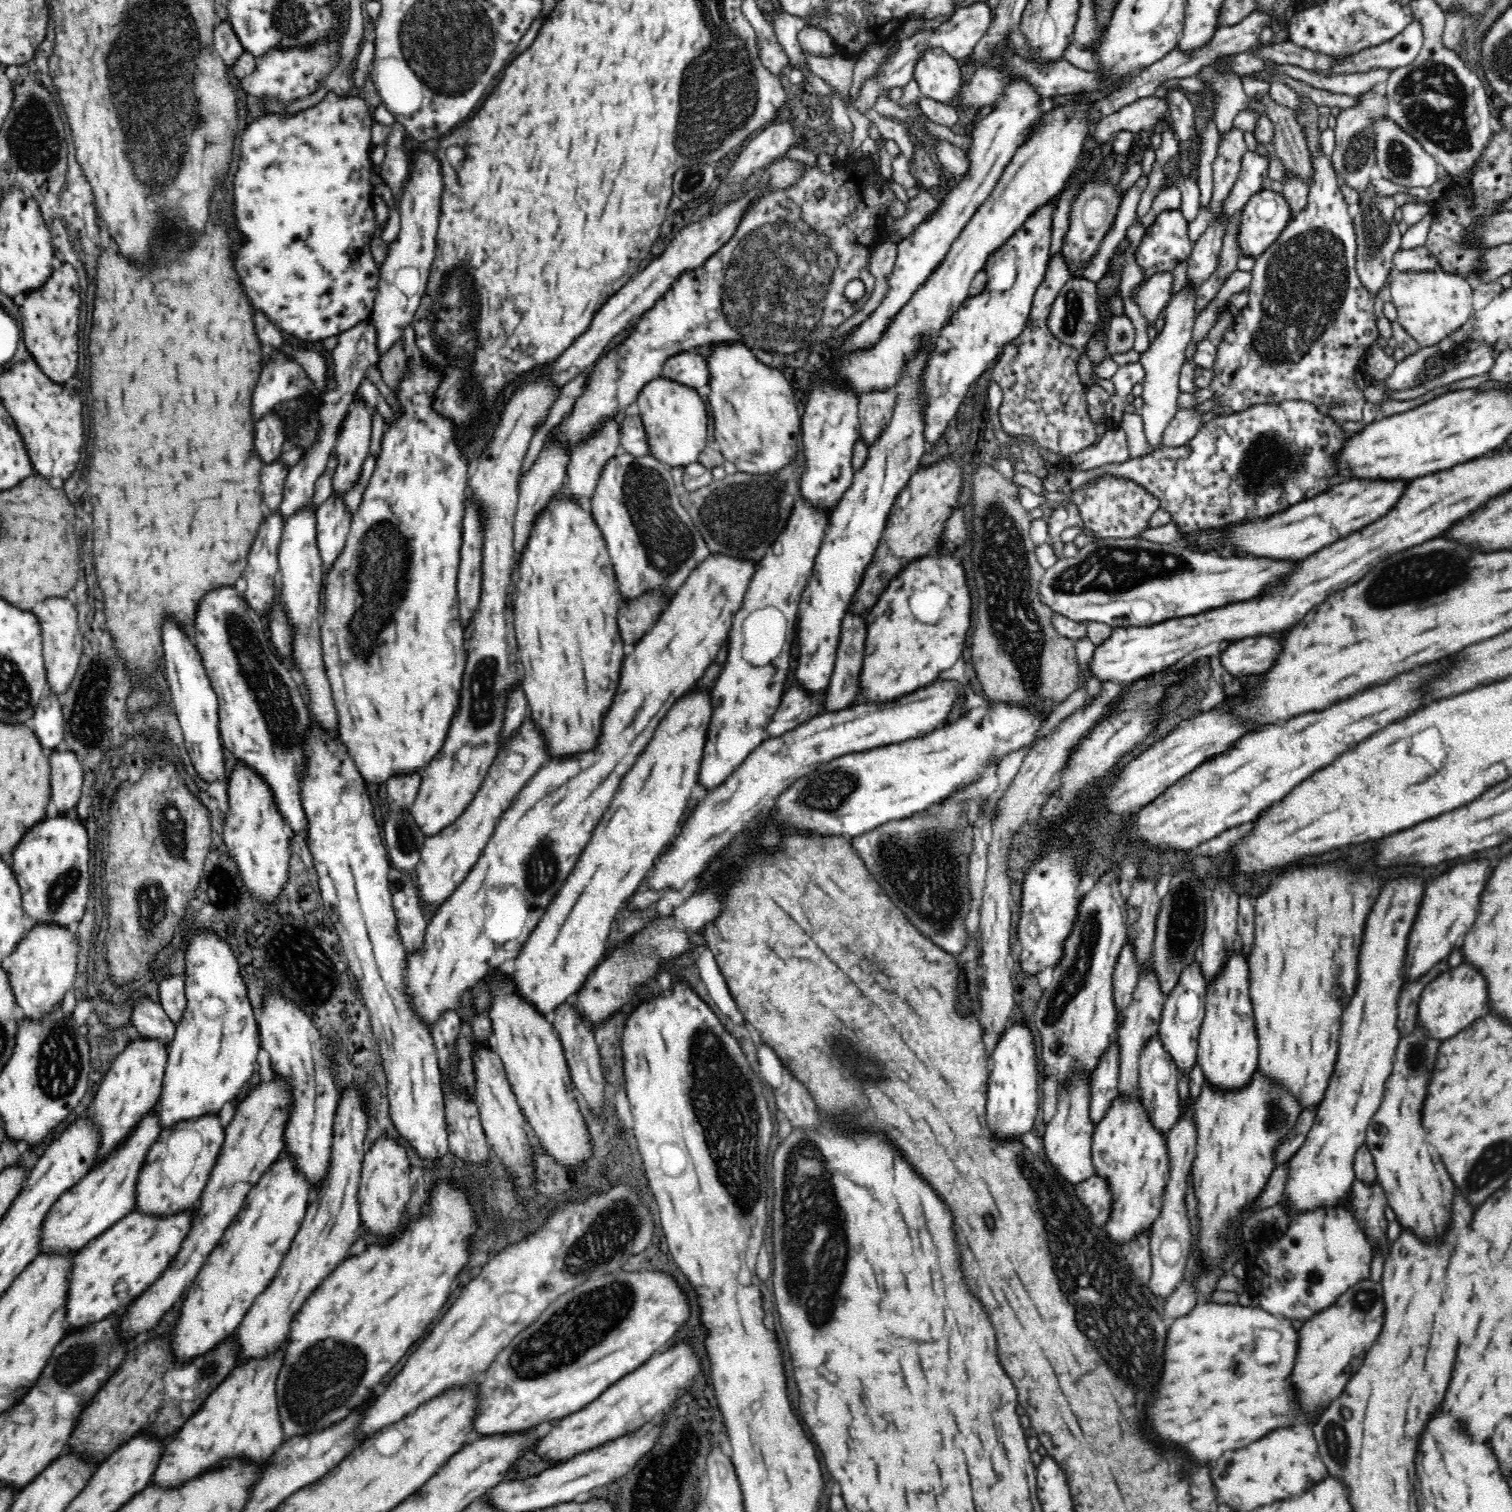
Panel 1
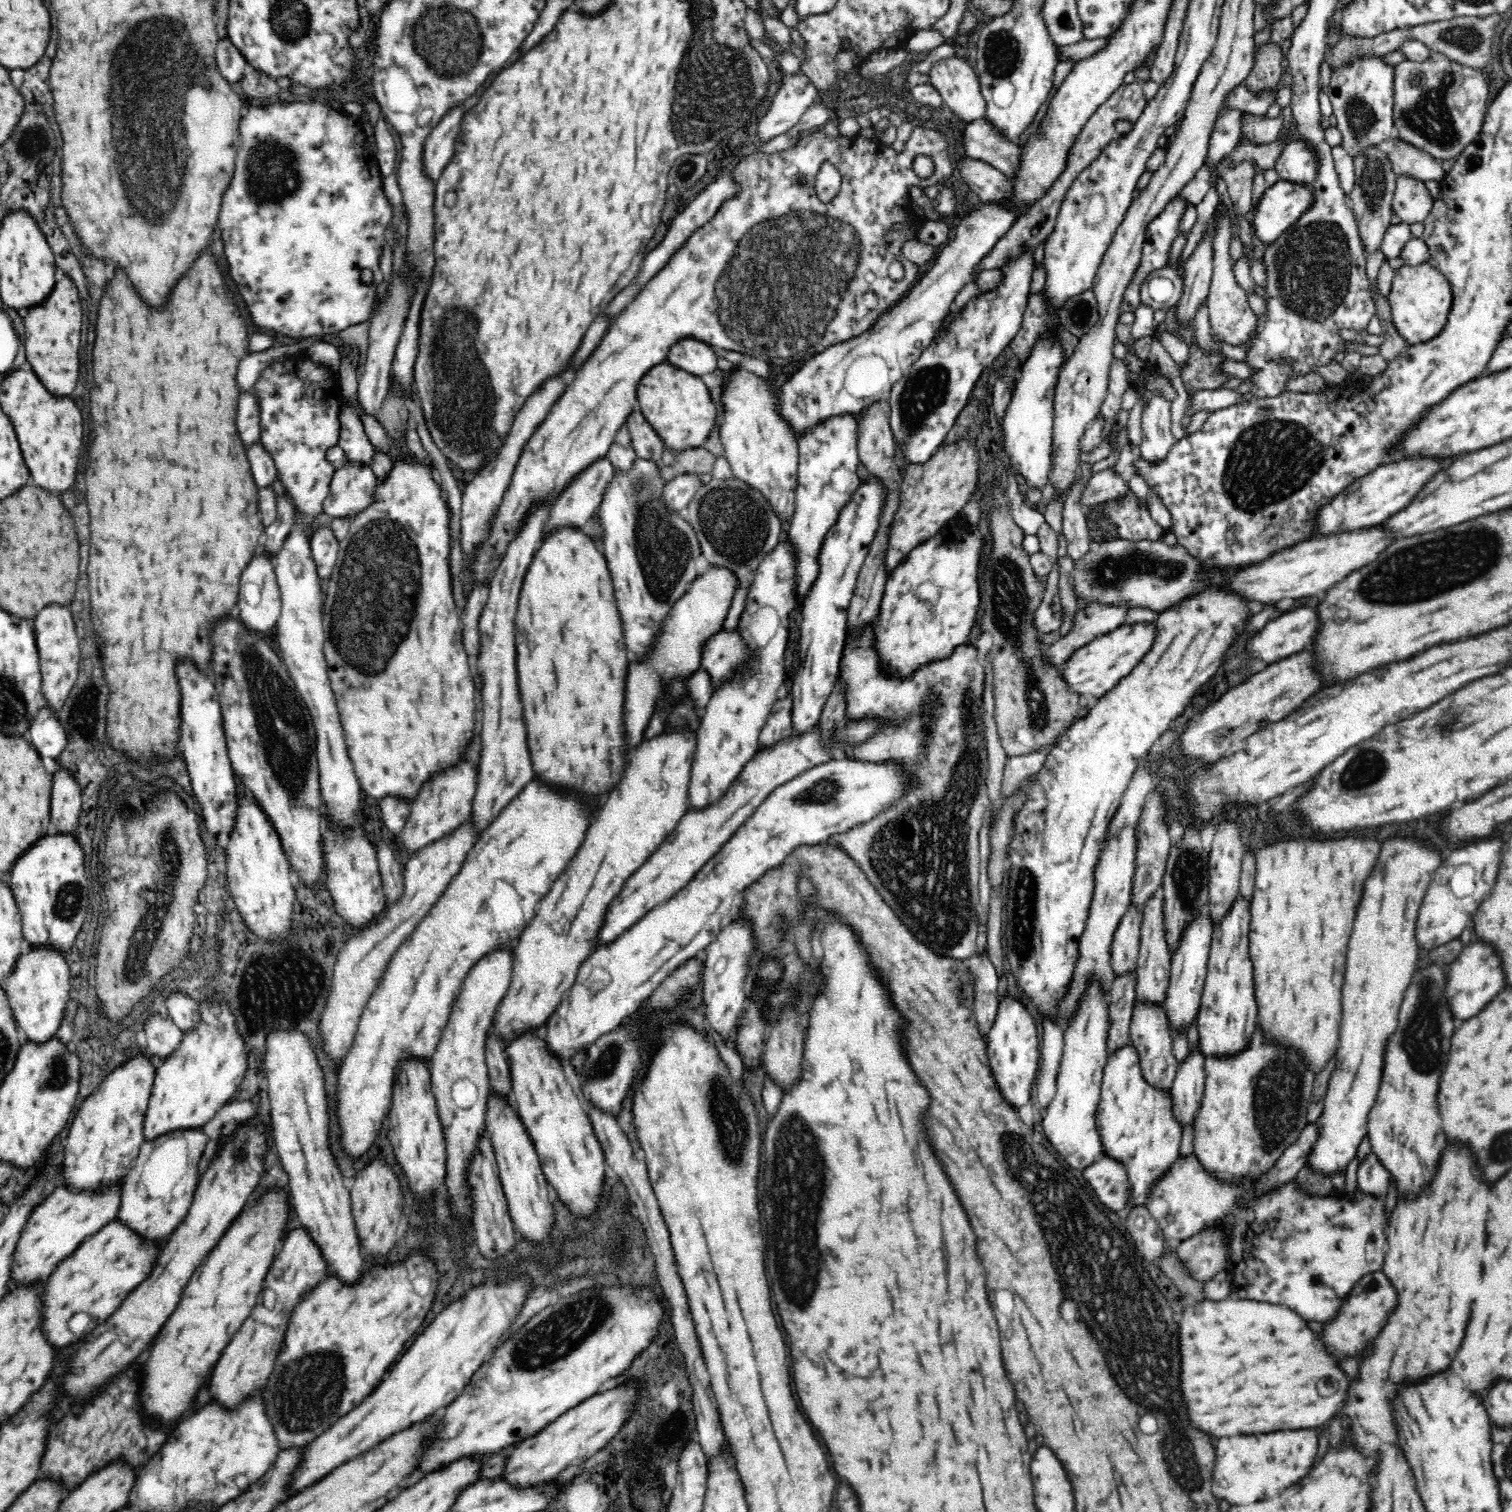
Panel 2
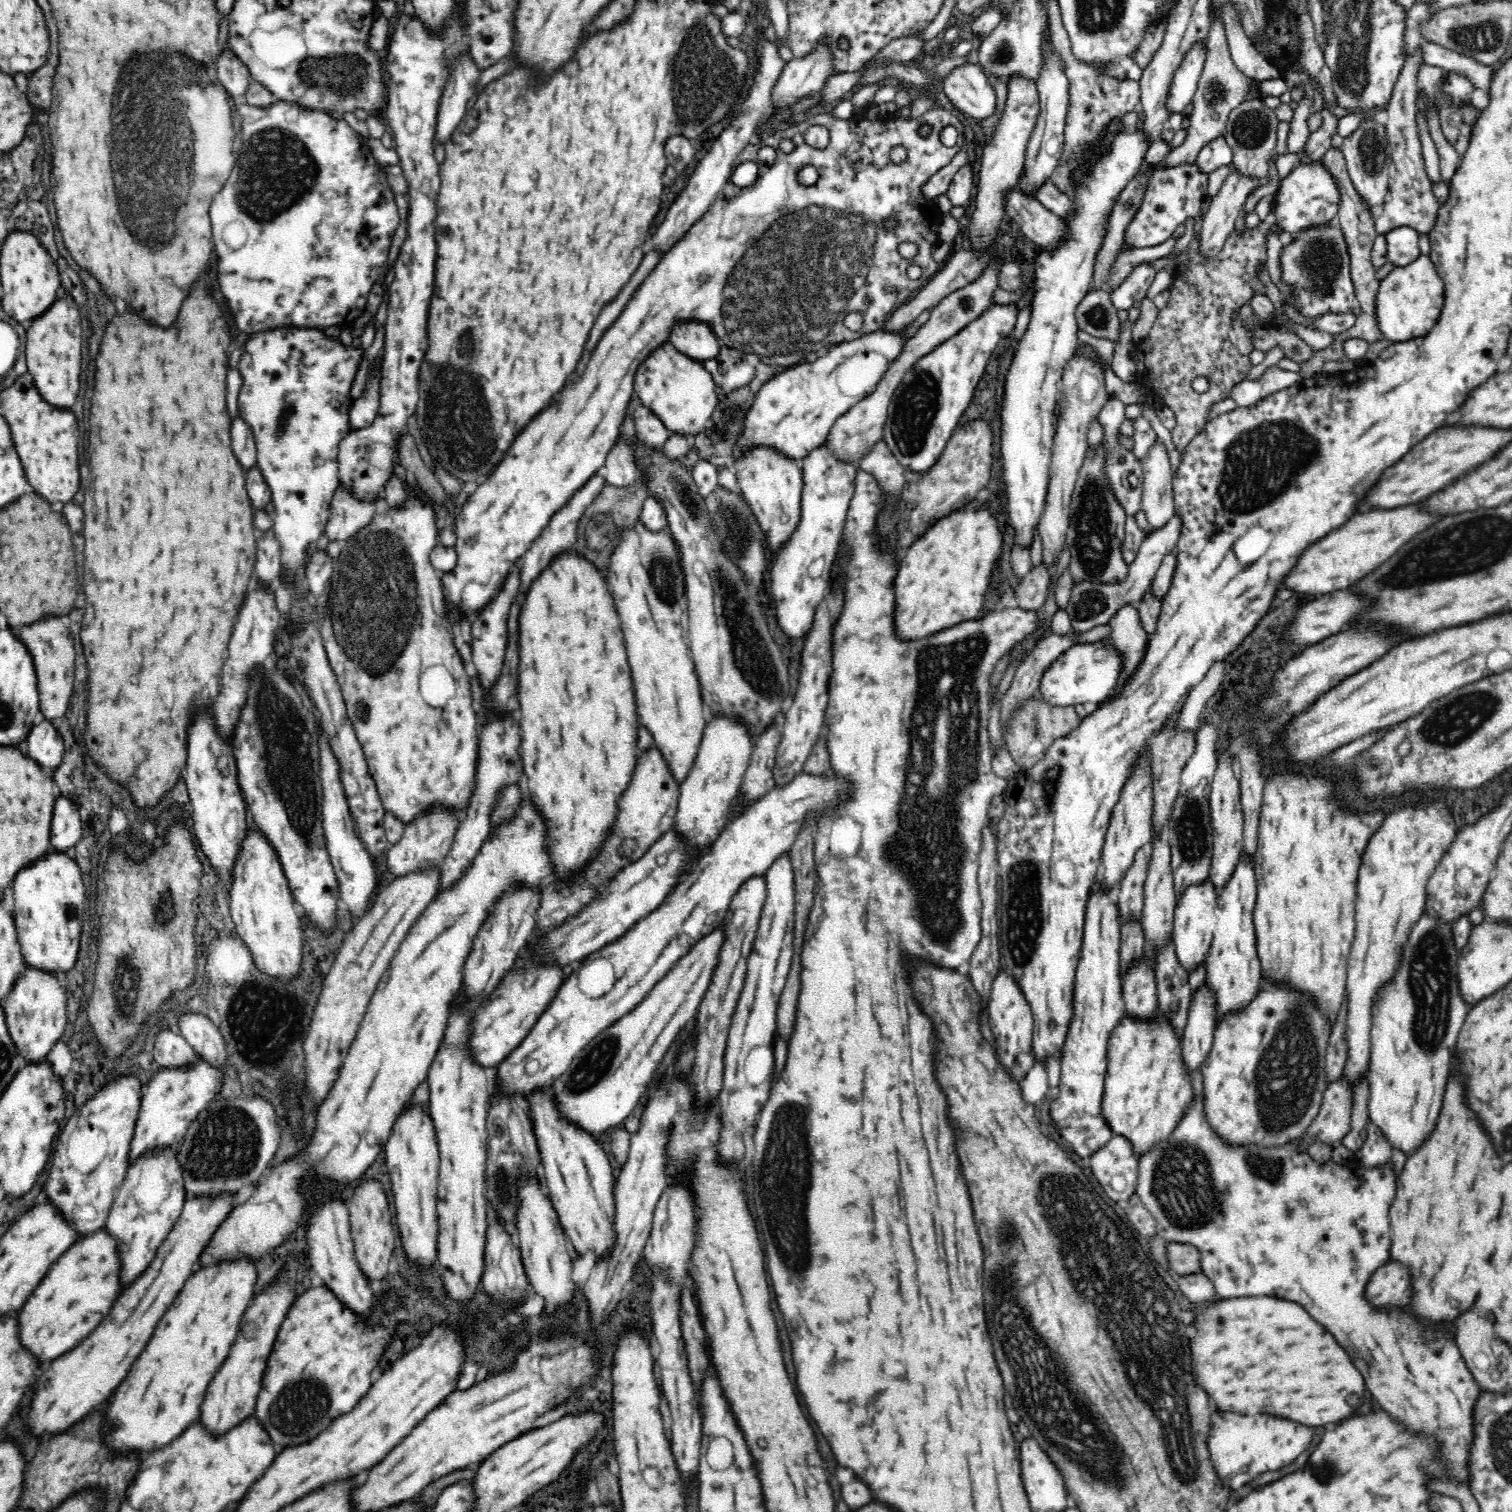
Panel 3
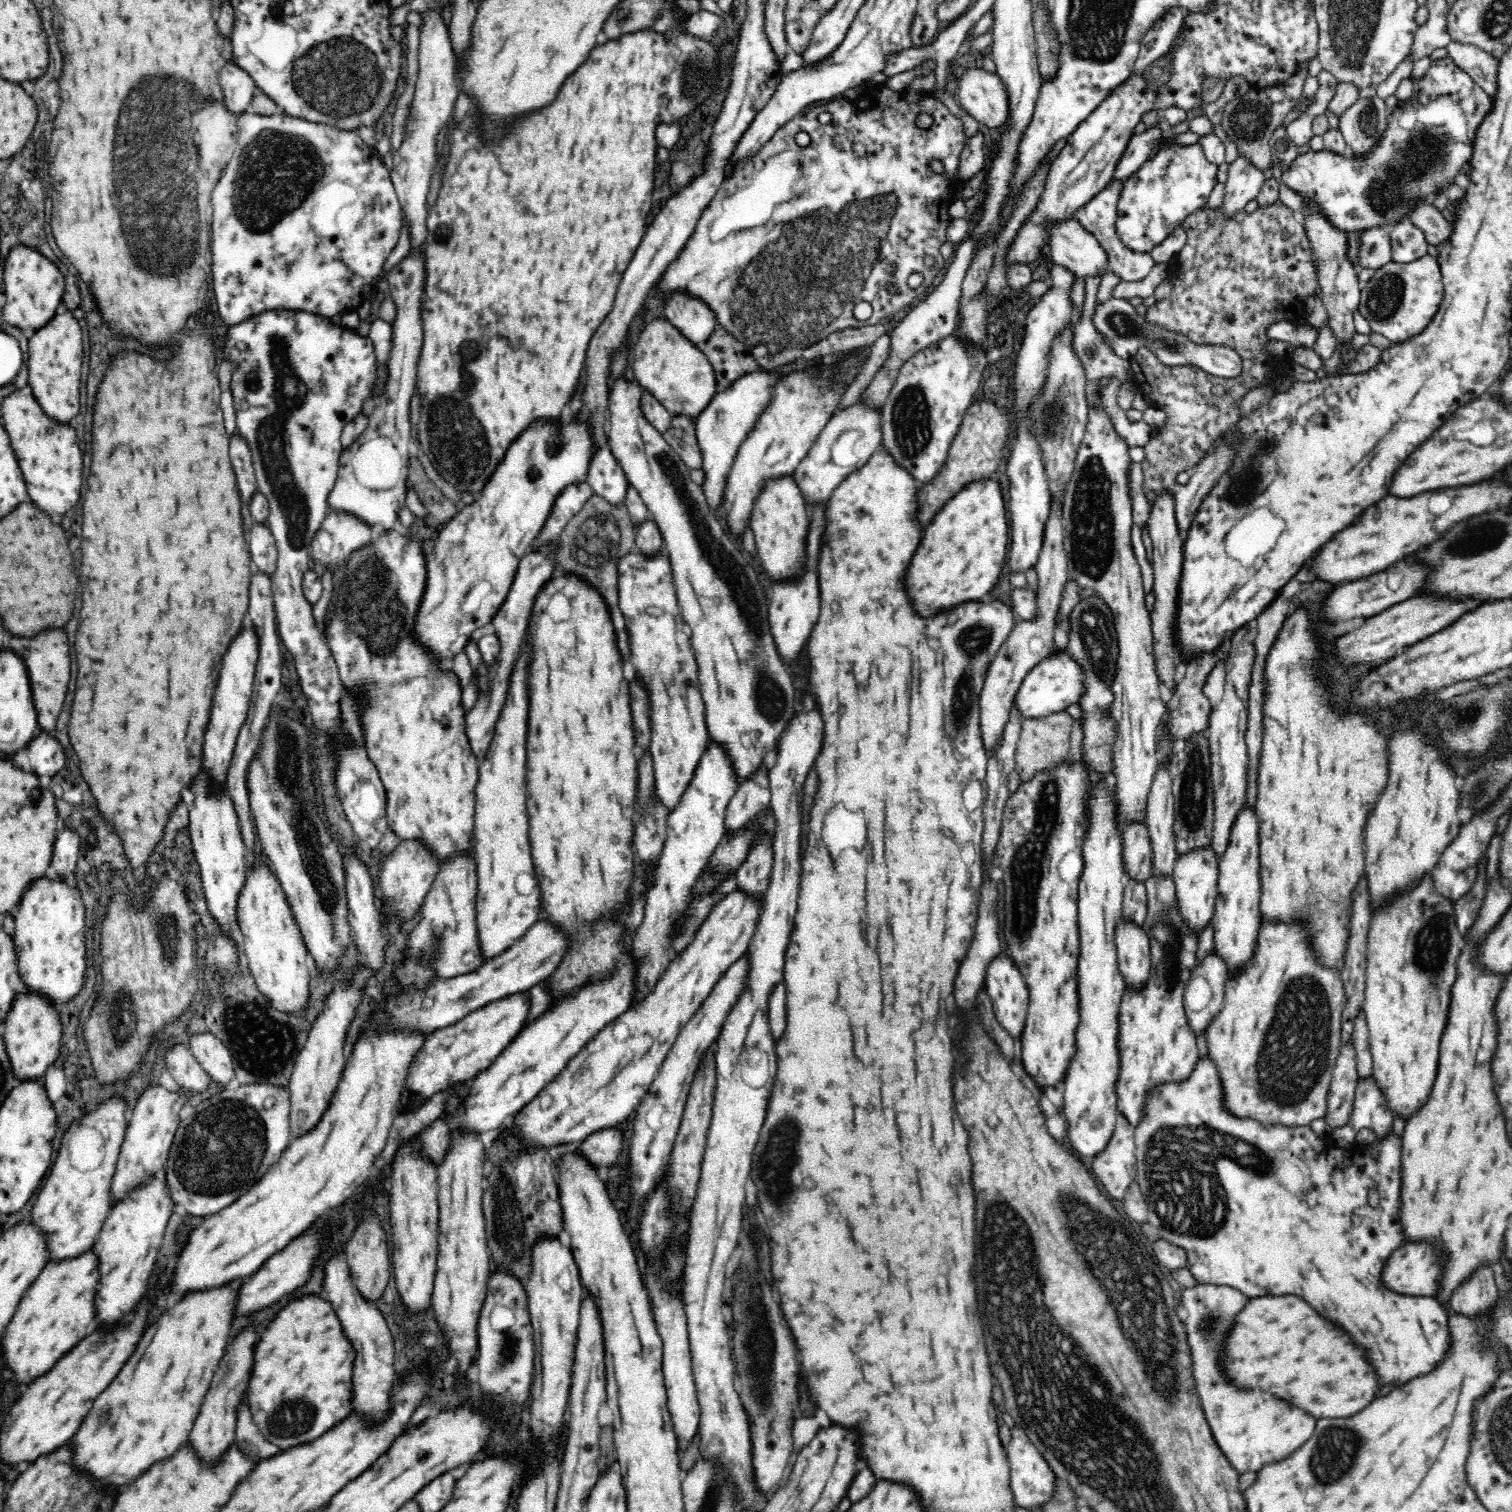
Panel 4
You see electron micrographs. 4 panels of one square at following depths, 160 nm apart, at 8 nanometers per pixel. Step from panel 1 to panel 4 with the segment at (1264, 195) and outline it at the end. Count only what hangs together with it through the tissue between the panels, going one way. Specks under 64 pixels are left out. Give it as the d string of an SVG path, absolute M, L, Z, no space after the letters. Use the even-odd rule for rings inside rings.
M1443 58L1433 60L1430 63L1424 78L1421 81L1416 81L1414 84L1414 97L1410 103L1399 102L1399 107L1394 110L1389 120L1389 126L1382 137L1382 140L1366 155L1366 160L1355 160L1354 157L1345 158L1345 156L1332 153L1326 149L1319 151L1308 151L1307 153L1301 154L1290 164L1290 168L1282 174L1282 181L1290 190L1294 190L1305 202L1305 208L1317 208L1316 211L1320 215L1326 217L1327 222L1330 222L1340 232L1352 232L1352 231L1366 231L1373 227L1384 227L1390 228L1403 220L1408 220L1406 214L1415 208L1415 205L1422 199L1427 198L1430 201L1430 197L1437 194L1437 191L1442 191L1460 170L1467 170L1468 162L1472 159L1472 150L1474 138L1476 138L1476 130L1480 126L1480 122L1484 120L1486 114L1492 110L1492 96L1486 93L1482 87L1478 86L1470 75L1466 74L1466 71L1462 71L1454 61L1450 58Z

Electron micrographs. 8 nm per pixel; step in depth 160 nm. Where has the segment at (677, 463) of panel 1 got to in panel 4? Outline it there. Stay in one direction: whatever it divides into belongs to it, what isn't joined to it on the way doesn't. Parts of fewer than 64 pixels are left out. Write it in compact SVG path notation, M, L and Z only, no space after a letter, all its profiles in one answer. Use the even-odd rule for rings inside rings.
M658 317L645 324L632 348L632 372L643 392L654 395L672 417L696 417L710 404L719 391L715 370L698 346L692 345L682 333Z

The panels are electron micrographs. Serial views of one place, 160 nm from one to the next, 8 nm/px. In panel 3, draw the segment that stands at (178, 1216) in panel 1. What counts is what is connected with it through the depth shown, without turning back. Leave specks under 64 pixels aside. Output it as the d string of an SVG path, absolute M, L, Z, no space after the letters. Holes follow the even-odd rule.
M105 1226L76 1241L50 1267L19 1310L21 1343L36 1354L40 1362L54 1360L72 1350L108 1316L117 1298L126 1290L126 1285L119 1280L122 1267L119 1242Z

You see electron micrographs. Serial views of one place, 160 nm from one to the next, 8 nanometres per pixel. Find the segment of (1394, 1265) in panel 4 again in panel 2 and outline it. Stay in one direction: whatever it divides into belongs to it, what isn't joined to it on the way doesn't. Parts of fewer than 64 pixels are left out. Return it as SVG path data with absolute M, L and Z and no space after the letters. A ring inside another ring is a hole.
M1380 1270L1366 1274L1354 1284L1350 1294L1342 1302L1334 1320L1326 1322L1320 1332L1320 1340L1324 1348L1340 1360L1346 1356L1362 1356L1373 1344L1378 1333L1386 1326L1388 1318L1394 1310L1398 1300L1396 1289L1390 1279Z

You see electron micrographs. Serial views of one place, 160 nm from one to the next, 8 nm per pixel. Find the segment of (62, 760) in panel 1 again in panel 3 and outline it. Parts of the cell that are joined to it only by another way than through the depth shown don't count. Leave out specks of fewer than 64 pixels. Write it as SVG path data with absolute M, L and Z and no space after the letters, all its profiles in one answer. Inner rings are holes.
M60 796L54 804L54 818L52 818L52 846L58 852L70 852L76 842L82 838L82 822L78 808L71 798Z

